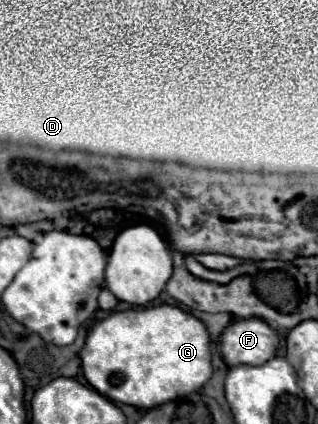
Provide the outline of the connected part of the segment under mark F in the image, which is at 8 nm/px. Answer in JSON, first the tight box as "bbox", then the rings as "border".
{"bbox":[221,319,277,367],"border":[[[235,319],[221,333],[221,353],[229,367],[263,365],[277,349],[277,333],[261,319]]]}

